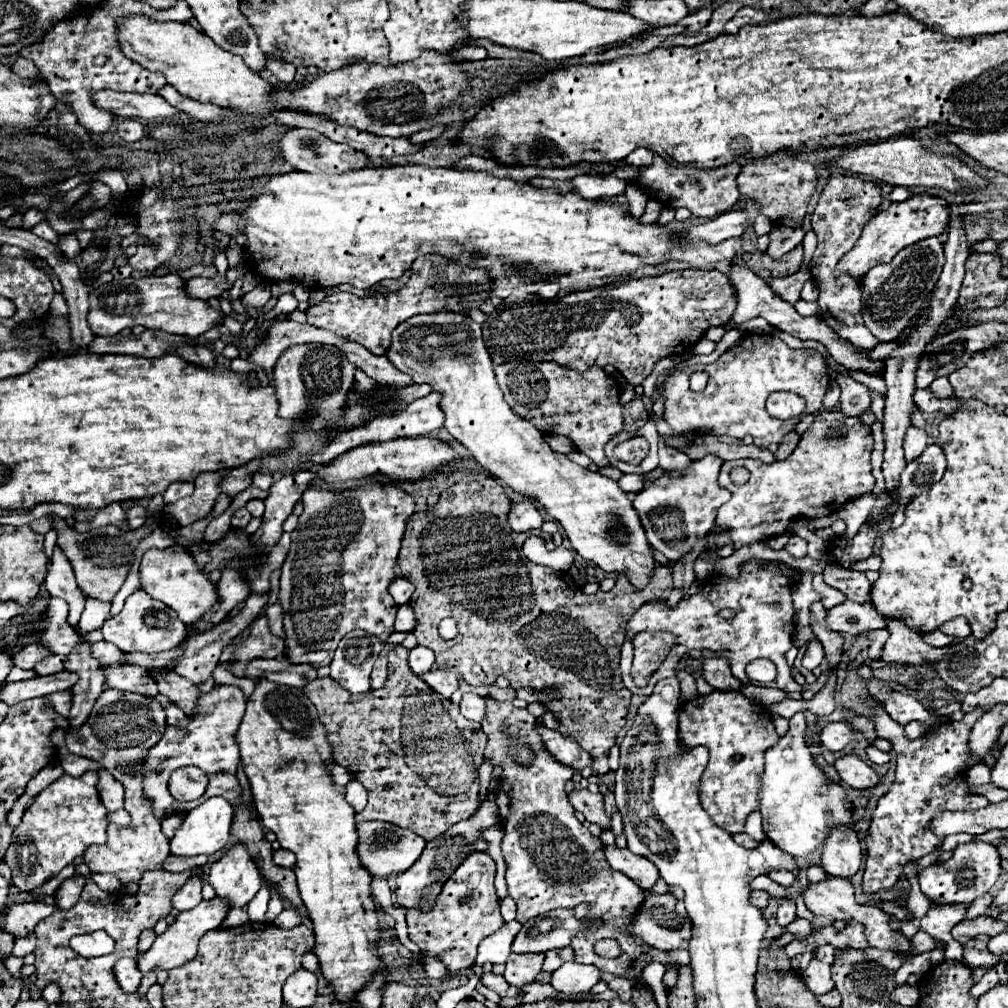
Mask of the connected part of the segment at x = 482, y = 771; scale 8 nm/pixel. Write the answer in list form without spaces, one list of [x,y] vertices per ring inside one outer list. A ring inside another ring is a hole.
[[[485,761],[481,767],[479,767],[479,783],[481,783],[481,799],[487,797],[487,785],[491,781],[491,773],[493,773],[493,765],[491,761]]]

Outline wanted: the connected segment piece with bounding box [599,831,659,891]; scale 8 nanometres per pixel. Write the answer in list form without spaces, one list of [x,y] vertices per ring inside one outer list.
[[[603,831],[599,839],[603,841],[605,857],[611,869],[627,875],[645,891],[655,885],[655,881],[659,879],[659,873],[657,873],[657,867],[651,865],[651,861],[645,861],[645,857],[637,857],[629,849],[619,849],[615,845],[615,835],[611,831]]]

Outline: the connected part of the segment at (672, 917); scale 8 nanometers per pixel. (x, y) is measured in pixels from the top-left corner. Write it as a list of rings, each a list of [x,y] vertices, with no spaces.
[[[647,893],[645,905],[629,931],[633,937],[641,937],[647,945],[661,951],[687,949],[691,939],[691,923],[675,913],[675,899],[669,893]]]

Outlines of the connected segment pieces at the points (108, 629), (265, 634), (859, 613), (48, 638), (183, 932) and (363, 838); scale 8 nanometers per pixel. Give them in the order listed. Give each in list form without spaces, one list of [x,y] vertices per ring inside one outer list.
[[[143,589],[135,591],[133,595],[129,595],[129,597],[127,597],[123,611],[121,611],[117,617],[107,619],[107,621],[105,621],[105,625],[101,627],[105,641],[113,643],[113,645],[115,645],[119,651],[123,651],[123,653],[131,653],[131,651],[157,653],[157,651],[167,651],[167,649],[177,647],[177,645],[183,641],[185,633],[187,633],[187,627],[185,627],[179,619],[173,619],[173,621],[171,621],[171,625],[169,625],[169,627],[165,627],[165,629],[149,627],[149,625],[145,625],[145,623],[143,623],[143,617],[145,617],[145,613],[147,613],[147,611],[161,611],[161,609],[167,609],[167,605],[163,605],[163,603],[155,601],[155,599],[153,599],[153,597],[149,597]]]
[[[261,615],[253,621],[249,637],[239,643],[239,649],[233,651],[231,663],[235,677],[245,677],[245,665],[253,659],[273,659],[283,655],[285,641],[281,637],[275,637],[269,629],[267,617]]]
[[[847,599],[845,603],[827,611],[827,625],[839,633],[859,635],[863,631],[885,629],[885,617],[879,615],[871,603],[861,605]]]
[[[51,597],[45,617],[41,619],[43,629],[37,635],[37,643],[51,649],[51,653],[69,655],[71,649],[79,645],[77,631],[67,623],[67,615],[69,615],[69,605],[65,605],[65,601],[61,599]]]
[[[215,897],[215,899],[211,899],[211,901],[201,901],[197,907],[189,909],[189,911],[181,911],[181,913],[177,915],[177,921],[175,921],[163,935],[159,935],[159,937],[155,939],[153,947],[151,947],[147,953],[143,953],[141,957],[137,957],[137,965],[139,965],[141,973],[147,975],[147,973],[151,973],[151,971],[157,973],[157,971],[161,971],[161,969],[171,971],[171,969],[175,969],[175,967],[181,967],[181,965],[189,963],[189,961],[195,957],[195,953],[197,953],[197,943],[199,943],[199,939],[201,939],[207,931],[219,929],[221,923],[223,923],[223,919],[227,917],[229,909],[231,909],[231,907],[229,907],[227,899]]]
[[[363,821],[361,825],[357,825],[357,831],[359,831],[359,849],[357,851],[359,851],[361,863],[373,877],[389,877],[389,875],[407,871],[425,849],[425,841],[421,837],[417,837],[415,833],[409,833],[407,829],[395,827],[393,823]]]

